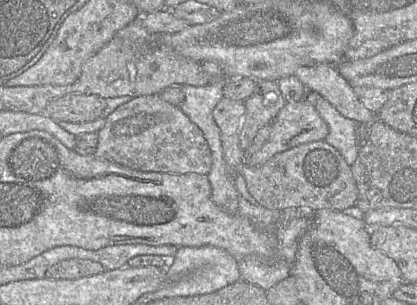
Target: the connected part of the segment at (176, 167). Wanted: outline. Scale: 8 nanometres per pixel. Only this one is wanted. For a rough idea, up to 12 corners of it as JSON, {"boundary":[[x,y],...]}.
{"boundary":[[159,94],[107,116],[95,156],[144,172],[207,175],[200,128]]}

